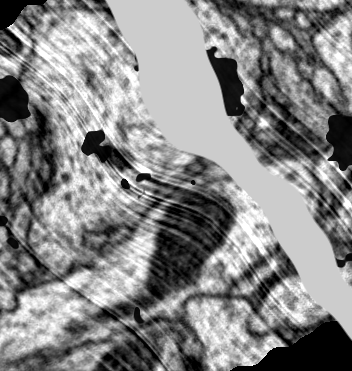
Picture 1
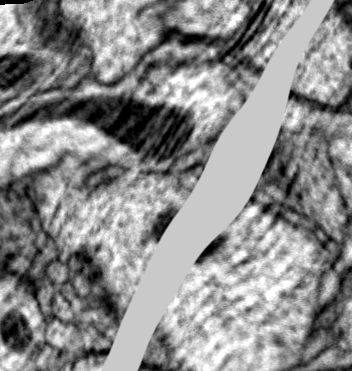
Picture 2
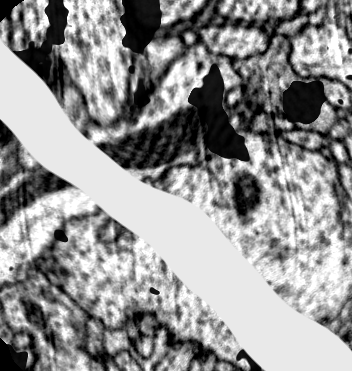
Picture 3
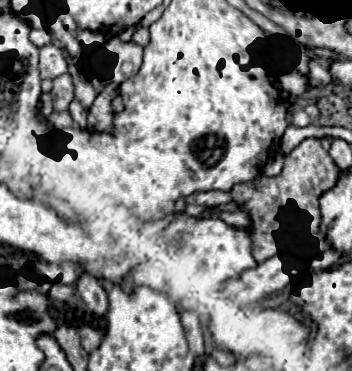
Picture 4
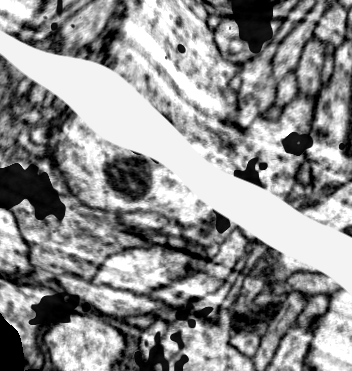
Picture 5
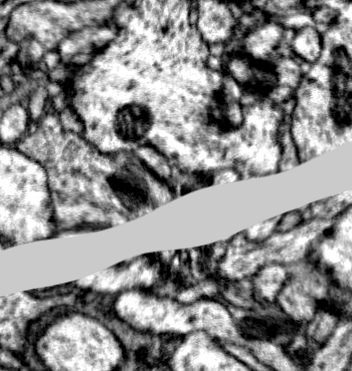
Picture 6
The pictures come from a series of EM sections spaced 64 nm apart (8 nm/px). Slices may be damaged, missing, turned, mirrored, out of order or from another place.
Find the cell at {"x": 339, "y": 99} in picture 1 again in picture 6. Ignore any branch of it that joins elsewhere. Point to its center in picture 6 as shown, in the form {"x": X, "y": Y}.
{"x": 10, "y": 129}

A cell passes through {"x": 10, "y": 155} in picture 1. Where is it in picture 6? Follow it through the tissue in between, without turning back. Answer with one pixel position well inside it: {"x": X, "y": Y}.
{"x": 289, "y": 72}

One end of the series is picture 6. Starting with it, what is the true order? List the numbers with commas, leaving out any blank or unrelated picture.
6, 5, 4, 3, 2, 1

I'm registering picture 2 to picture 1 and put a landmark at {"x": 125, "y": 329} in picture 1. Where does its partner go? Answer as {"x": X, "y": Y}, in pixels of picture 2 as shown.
{"x": 33, "y": 96}

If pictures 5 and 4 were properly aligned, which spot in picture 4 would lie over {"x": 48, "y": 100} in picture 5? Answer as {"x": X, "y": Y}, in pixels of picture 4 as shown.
{"x": 296, "y": 91}

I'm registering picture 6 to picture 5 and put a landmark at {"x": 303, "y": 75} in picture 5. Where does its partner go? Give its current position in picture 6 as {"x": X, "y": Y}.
{"x": 278, "y": 73}

